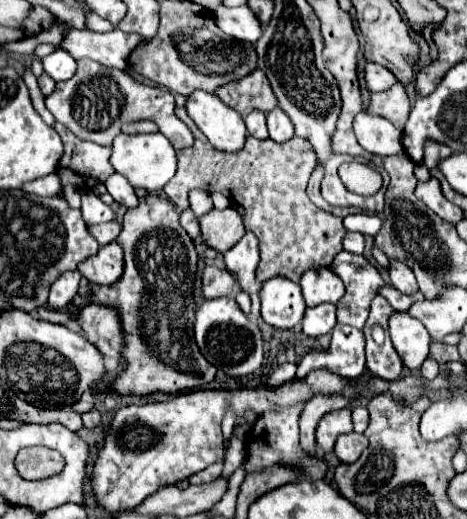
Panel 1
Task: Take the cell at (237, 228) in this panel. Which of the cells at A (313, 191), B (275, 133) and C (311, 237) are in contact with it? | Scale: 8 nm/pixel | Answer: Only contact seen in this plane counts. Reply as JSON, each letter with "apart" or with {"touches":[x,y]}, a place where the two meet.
{"A":"apart","B":"apart","C":{"touches":[243,223]}}

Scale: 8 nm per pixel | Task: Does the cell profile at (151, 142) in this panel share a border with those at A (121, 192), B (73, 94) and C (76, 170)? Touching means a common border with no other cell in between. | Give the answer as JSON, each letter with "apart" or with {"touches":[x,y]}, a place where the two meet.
{"A":{"touches":[126,178]},"B":{"touches":[168,139]},"C":{"touches":[110,161]}}

